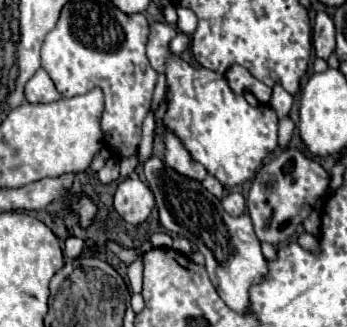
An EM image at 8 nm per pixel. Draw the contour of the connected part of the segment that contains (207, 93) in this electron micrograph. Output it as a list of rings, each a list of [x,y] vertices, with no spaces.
[[[166,24],[150,26],[148,60],[152,68],[166,76],[168,108],[164,124],[176,132],[192,158],[206,166],[208,174],[216,176],[224,186],[236,186],[254,178],[262,160],[278,146],[278,118],[268,104],[250,106],[242,94],[234,94],[224,74],[208,68],[194,68],[180,56],[168,50],[172,36],[178,32]]]

